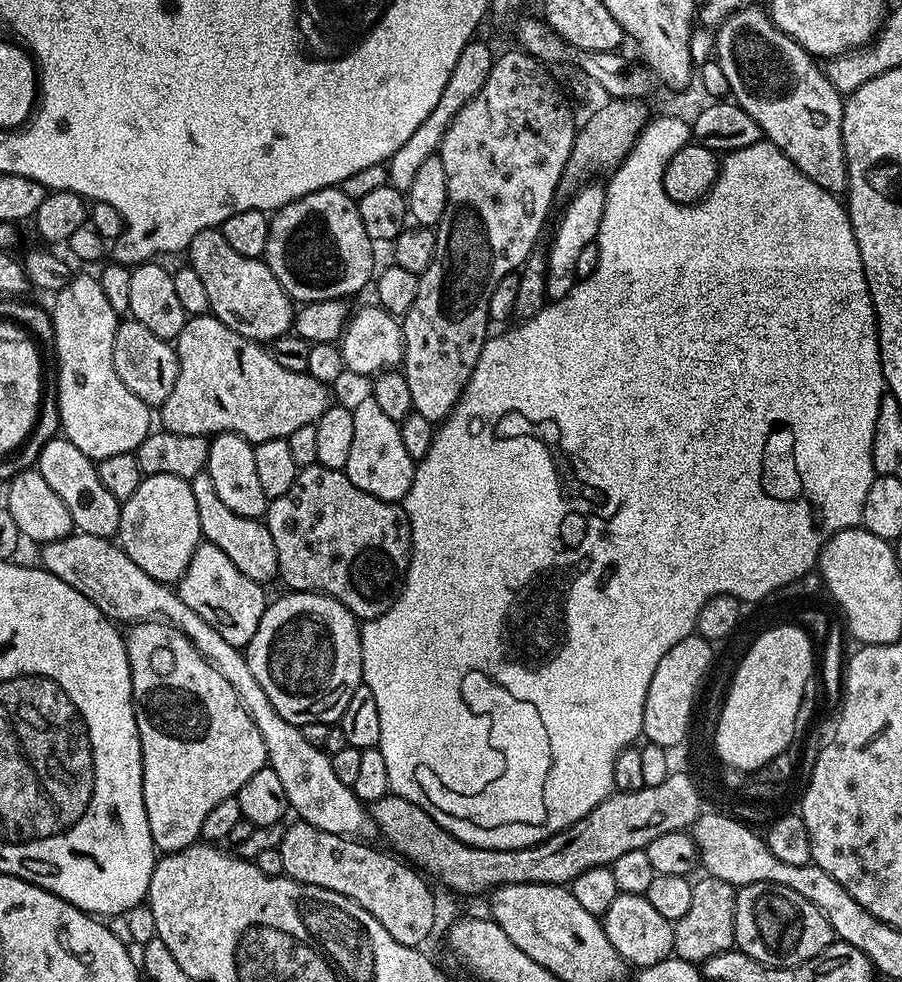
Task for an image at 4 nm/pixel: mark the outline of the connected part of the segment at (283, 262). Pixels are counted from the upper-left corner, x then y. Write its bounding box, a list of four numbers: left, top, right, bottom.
[263,186,377,304]

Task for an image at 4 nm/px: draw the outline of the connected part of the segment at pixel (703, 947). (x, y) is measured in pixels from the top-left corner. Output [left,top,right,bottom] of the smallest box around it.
[672,875,737,966]

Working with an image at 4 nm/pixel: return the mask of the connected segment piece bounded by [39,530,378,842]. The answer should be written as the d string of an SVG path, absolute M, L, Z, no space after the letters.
M76 530L60 541L45 543L39 550L41 550L39 563L43 568L50 574L54 574L54 578L62 578L62 582L66 582L66 586L74 586L74 590L78 590L78 594L86 594L86 598L90 598L90 602L94 602L94 606L98 606L98 610L102 610L102 614L106 614L109 620L113 622L125 620L125 625L128 626L142 624L146 620L161 620L171 624L182 634L186 634L186 638L190 638L193 646L214 665L218 674L222 674L222 678L226 678L226 682L230 682L230 686L234 686L234 694L238 694L246 714L250 714L254 726L258 726L258 734L262 734L262 742L266 746L268 755L267 767L272 768L274 774L278 774L283 788L286 789L289 809L293 813L297 812L300 815L297 817L303 823L314 826L318 830L326 830L330 834L359 838L364 842L371 841L373 839L371 836L377 835L378 829L371 811L363 800L352 793L351 787L344 784L342 778L338 778L338 774L334 774L331 756L323 748L310 746L310 742L306 742L304 737L303 727L286 722L286 718L282 718L282 714L278 714L278 710L274 710L274 706L266 698L266 690L262 690L258 678L254 678L254 673L250 671L247 655L241 649L230 646L230 642L226 642L226 638L222 638L222 634L218 634L218 630L214 630L214 626L210 626L210 622L206 622L206 618L200 617L195 610L190 610L190 606L186 606L186 602L182 602L180 593L175 587L150 578L150 574L146 574L146 570L142 570L142 566L138 566L126 555L119 543L113 542L106 536L95 536Z

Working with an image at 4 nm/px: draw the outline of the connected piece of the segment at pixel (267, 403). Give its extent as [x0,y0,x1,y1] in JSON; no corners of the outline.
[158,316,330,446]

